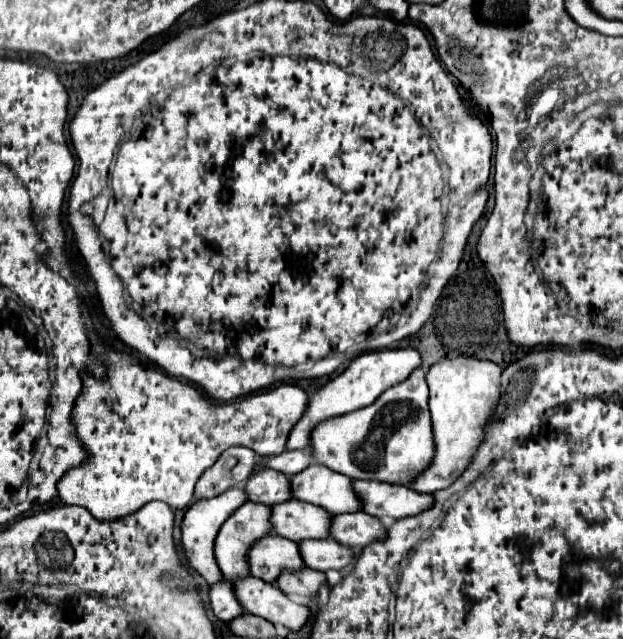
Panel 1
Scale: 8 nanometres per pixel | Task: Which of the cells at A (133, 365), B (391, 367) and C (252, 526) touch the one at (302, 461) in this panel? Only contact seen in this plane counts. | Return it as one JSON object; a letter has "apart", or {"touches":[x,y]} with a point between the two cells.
{"A":{"touches":[277,454]},"B":{"touches":[294,449]},"C":"apart"}

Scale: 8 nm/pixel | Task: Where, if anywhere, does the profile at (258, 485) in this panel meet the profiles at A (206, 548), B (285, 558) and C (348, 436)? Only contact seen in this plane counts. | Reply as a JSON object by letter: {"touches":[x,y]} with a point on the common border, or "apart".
{"A":{"touches":[244,492]},"B":"apart","C":"apart"}

